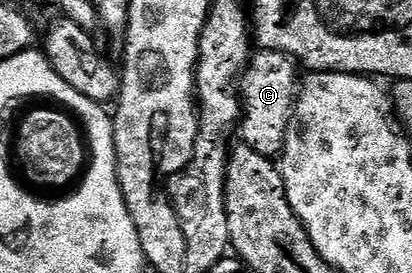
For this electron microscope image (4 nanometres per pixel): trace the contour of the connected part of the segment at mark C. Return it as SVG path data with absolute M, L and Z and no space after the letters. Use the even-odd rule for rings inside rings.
M261 49L252 56L242 75L242 121L238 131L244 137L241 138L243 145L270 159L284 153L284 145L294 126L298 87L302 82L302 78L296 75L296 66L297 59L288 54Z

